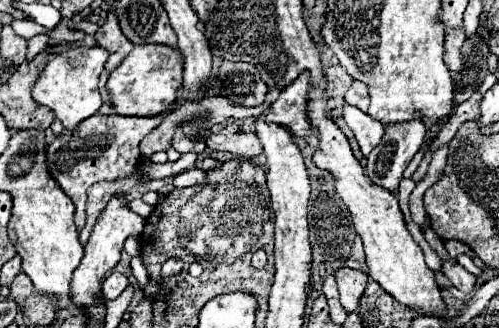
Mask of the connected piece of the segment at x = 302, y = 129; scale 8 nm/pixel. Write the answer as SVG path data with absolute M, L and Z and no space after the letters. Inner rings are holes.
M301 73L297 81L293 81L277 101L271 105L267 113L269 123L279 123L291 129L297 137L307 137L313 127L309 127L309 121L305 121L305 97L309 95L309 73Z

